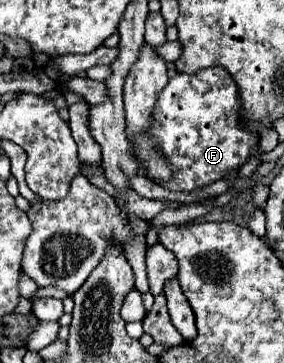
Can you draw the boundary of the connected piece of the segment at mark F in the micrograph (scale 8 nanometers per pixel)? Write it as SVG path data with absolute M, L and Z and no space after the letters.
M213 66L195 74L177 74L159 94L155 108L155 122L149 134L161 142L173 168L173 178L161 184L163 188L191 192L221 180L229 170L243 166L259 146L257 134L241 130L241 100L225 68Z

